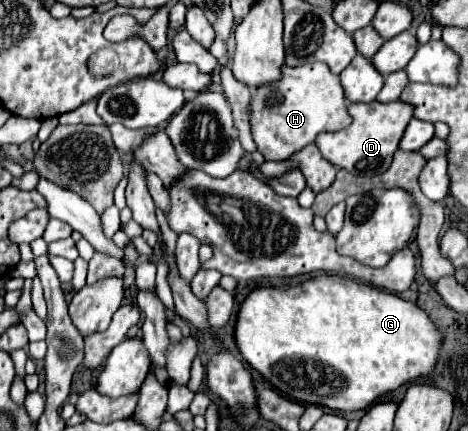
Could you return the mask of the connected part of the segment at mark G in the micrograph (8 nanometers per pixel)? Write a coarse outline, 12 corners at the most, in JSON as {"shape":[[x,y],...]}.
{"shape":[[337,275],[255,289],[235,339],[279,393],[367,409],[441,329]]}

